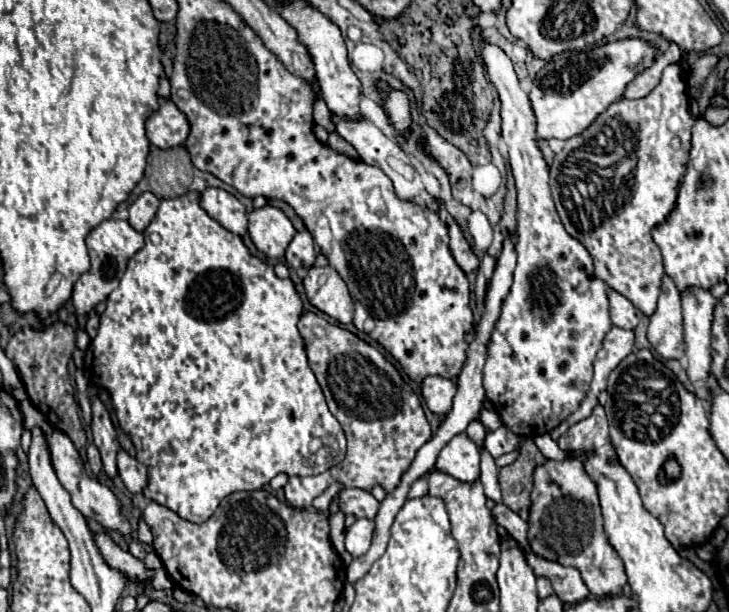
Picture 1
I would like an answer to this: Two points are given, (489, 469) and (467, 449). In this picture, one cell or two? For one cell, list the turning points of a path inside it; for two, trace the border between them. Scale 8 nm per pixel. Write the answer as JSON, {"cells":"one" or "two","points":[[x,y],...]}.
{"cells":"two","points":[[480,480],[480,461],[482,456],[481,452],[483,448]]}

